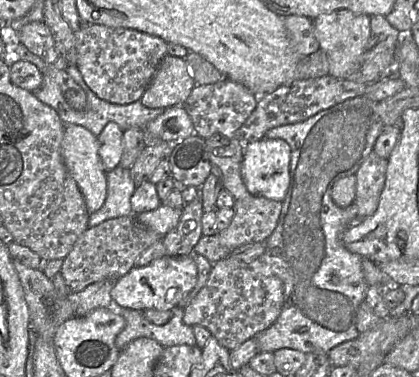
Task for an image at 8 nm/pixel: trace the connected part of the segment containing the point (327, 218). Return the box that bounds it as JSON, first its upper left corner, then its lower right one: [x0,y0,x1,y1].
[254,95,396,354]

